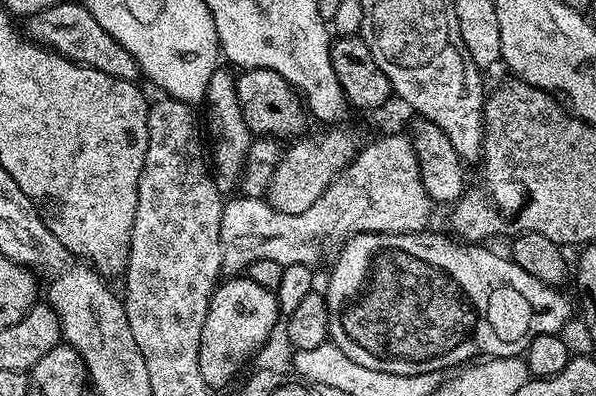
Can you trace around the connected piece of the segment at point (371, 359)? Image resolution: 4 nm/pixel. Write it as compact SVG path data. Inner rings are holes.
M402 230L402 231L400 231L400 232L396 232L396 233L395 233L395 234L383 234L383 233L382 233L382 232L361 232L361 233L360 233L360 234L359 234L359 235L357 235L357 236L352 236L352 238L350 238L350 239L349 239L349 240L346 240L346 241L345 241L345 243L344 243L344 244L342 244L342 245L341 245L341 251L340 251L340 252L338 252L338 253L336 253L336 256L335 256L335 259L334 259L334 260L333 260L333 261L332 261L332 264L333 264L333 263L334 263L334 264L333 264L333 269L331 269L331 270L330 270L330 272L329 272L329 281L327 281L327 282L326 282L326 284L325 284L325 288L324 288L324 287L323 287L323 295L324 295L324 298L325 298L325 301L326 301L326 302L327 302L327 310L328 310L328 311L329 311L329 340L330 340L330 341L331 341L331 343L332 343L332 344L334 344L334 345L335 345L335 346L339 346L339 350L343 350L343 354L347 354L347 358L351 358L351 362L359 362L359 366L367 366L367 370L383 370L383 371L384 371L384 372L386 372L386 373L387 373L387 374L403 374L403 375L404 375L404 376L414 376L414 375L415 375L415 374L427 374L427 373L428 373L428 372L436 372L436 373L438 373L438 374L441 374L441 373L444 373L444 372L443 372L443 370L444 370L444 368L453 368L453 367L454 367L454 368L453 368L453 369L456 369L456 368L457 368L457 367L458 367L458 366L465 366L465 365L468 365L468 364L469 364L469 363L470 363L470 362L473 362L473 361L476 361L476 360L477 360L477 359L478 359L478 358L492 358L492 357L494 357L494 356L521 356L521 355L522 355L522 353L524 353L524 351L525 351L525 348L526 348L526 347L527 347L527 346L528 346L528 344L529 344L529 340L530 340L530 338L531 338L531 337L532 337L532 336L538 336L538 335L539 335L539 334L557 334L557 333L560 333L560 332L561 332L561 331L562 331L562 330L561 330L561 329L560 329L560 328L561 328L561 327L563 327L563 326L564 326L564 324L565 324L565 323L567 323L567 322L568 322L568 320L569 320L569 315L571 315L571 314L572 314L572 312L573 312L573 304L572 304L572 302L571 302L571 301L569 301L569 300L568 300L568 298L567 298L567 297L565 297L565 296L564 296L564 294L563 294L563 293L564 293L564 291L562 291L562 289L561 289L561 288L553 288L553 287L552 287L552 286L550 286L550 285L549 285L549 284L544 284L544 283L543 283L543 282L539 282L539 278L531 278L531 274L527 274L527 270L523 270L523 266L519 266L519 265L518 265L518 264L517 264L517 263L515 263L515 261L513 261L513 260L512 260L512 258L510 258L510 257L509 257L509 256L508 256L508 255L505 255L505 254L502 254L502 256L500 256L500 254L499 254L499 253L497 253L497 252L492 252L492 250L491 250L491 249L489 249L489 248L485 248L485 247L489 247L489 246L482 246L482 245L481 245L481 244L480 244L480 243L477 243L477 242L462 242L462 241L461 241L461 240L460 240L460 239L457 239L457 238L454 238L454 237L453 237L453 236L452 236L452 235L449 235L449 234L446 234L446 233L445 233L445 232L444 232L444 231L442 231L442 232L443 232L443 233L441 233L441 232L421 232L421 231L422 231L422 230Z

